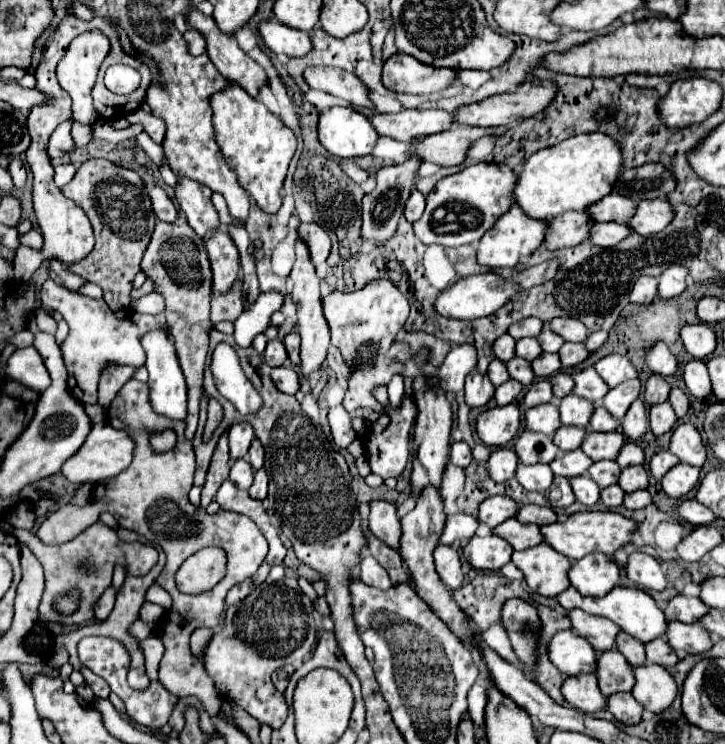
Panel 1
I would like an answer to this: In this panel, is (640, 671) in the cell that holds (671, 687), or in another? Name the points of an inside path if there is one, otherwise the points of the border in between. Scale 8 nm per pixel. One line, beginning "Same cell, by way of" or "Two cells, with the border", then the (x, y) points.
Same cell, by way of (656, 678)

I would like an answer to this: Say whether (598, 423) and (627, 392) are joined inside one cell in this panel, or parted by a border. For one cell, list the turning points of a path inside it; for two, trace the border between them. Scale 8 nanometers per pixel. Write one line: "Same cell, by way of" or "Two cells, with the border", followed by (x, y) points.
Two cells, with the border (601, 404), (618, 421), (620, 421)

